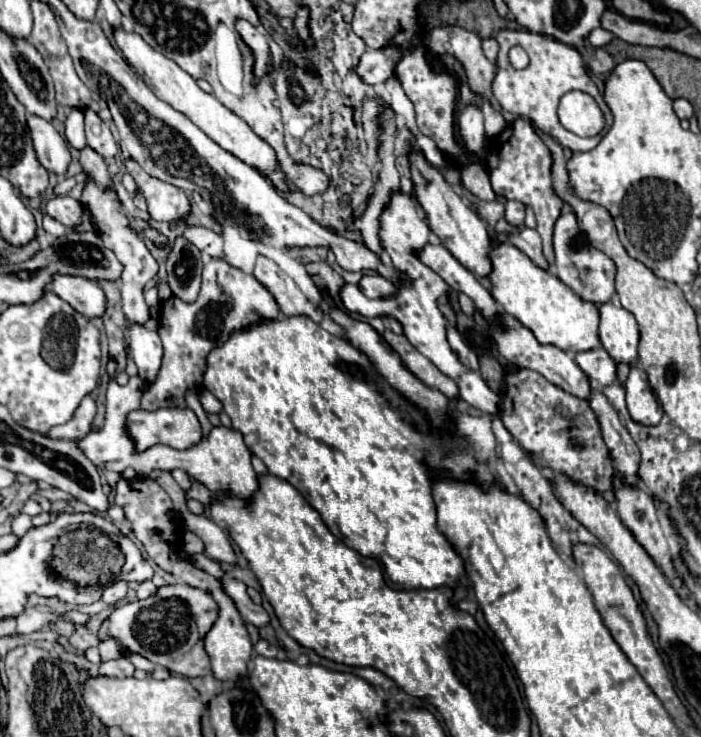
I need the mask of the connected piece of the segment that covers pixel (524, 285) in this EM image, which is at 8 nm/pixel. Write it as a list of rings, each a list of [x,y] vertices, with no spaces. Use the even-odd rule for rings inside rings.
[[[504,243],[492,249],[492,273],[486,287],[492,297],[504,307],[506,313],[514,315],[524,327],[528,327],[538,343],[556,345],[562,351],[578,353],[600,347],[598,305],[580,299],[566,283],[562,283],[550,271],[538,267],[526,253],[518,251],[512,243]]]

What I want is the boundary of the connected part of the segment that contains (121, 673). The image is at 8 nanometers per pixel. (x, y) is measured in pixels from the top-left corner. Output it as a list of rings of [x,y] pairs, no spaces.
[[[118,657],[118,659],[112,659],[112,661],[104,661],[100,663],[100,669],[98,669],[98,675],[104,675],[104,677],[112,677],[112,679],[122,679],[122,677],[130,677],[134,673],[134,665],[128,661],[128,657]]]

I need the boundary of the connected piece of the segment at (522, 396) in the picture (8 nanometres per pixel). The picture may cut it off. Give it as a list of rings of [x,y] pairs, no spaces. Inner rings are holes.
[[[520,367],[506,371],[504,387],[506,405],[502,407],[500,419],[526,451],[540,455],[554,469],[554,473],[566,473],[576,483],[582,483],[598,493],[612,489],[612,459],[602,439],[598,417],[590,409],[588,401],[554,387],[538,375],[538,371]]]

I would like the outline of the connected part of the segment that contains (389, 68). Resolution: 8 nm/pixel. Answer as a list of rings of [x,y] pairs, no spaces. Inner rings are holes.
[[[386,47],[382,51],[368,51],[358,63],[358,73],[370,85],[384,83],[388,77],[394,75],[394,67],[400,57],[402,51],[394,51],[392,47]]]

